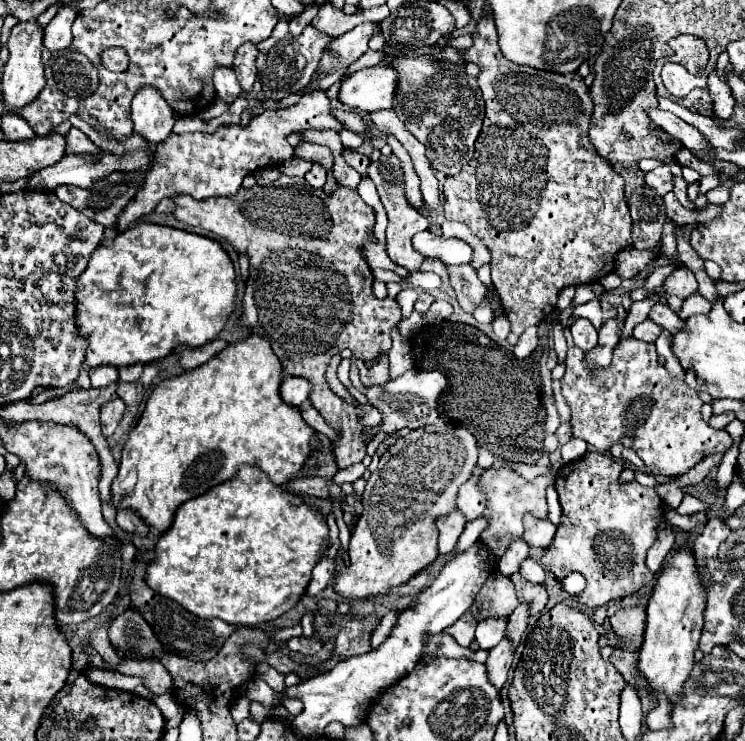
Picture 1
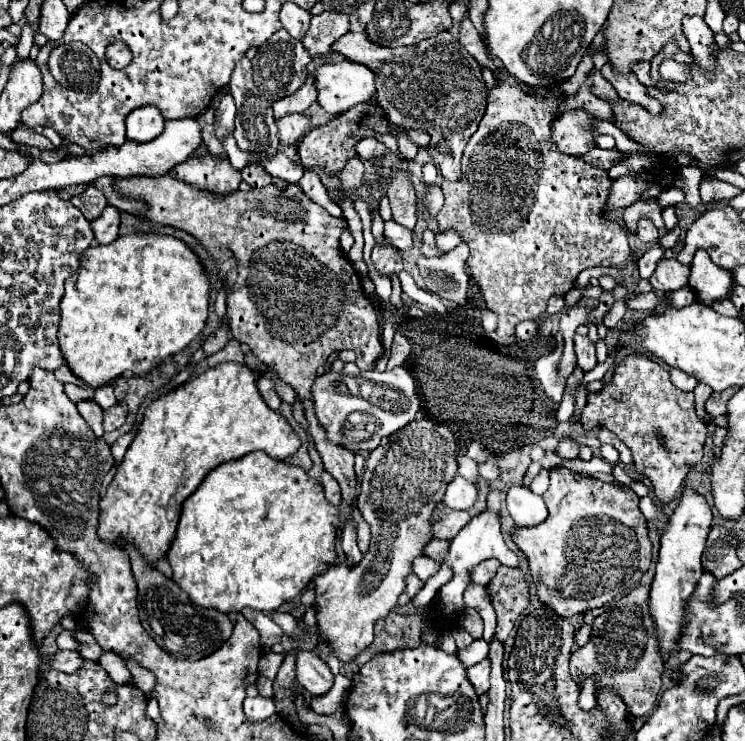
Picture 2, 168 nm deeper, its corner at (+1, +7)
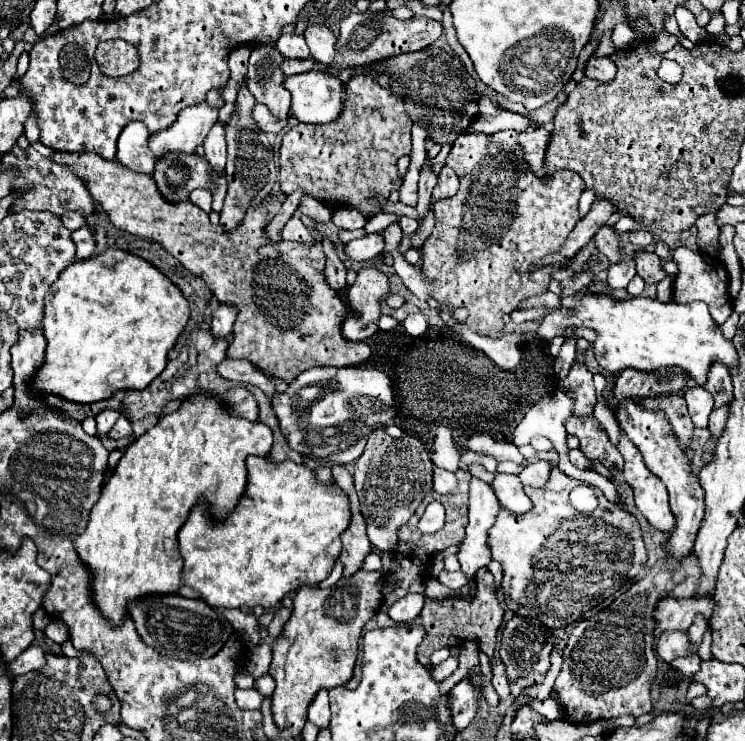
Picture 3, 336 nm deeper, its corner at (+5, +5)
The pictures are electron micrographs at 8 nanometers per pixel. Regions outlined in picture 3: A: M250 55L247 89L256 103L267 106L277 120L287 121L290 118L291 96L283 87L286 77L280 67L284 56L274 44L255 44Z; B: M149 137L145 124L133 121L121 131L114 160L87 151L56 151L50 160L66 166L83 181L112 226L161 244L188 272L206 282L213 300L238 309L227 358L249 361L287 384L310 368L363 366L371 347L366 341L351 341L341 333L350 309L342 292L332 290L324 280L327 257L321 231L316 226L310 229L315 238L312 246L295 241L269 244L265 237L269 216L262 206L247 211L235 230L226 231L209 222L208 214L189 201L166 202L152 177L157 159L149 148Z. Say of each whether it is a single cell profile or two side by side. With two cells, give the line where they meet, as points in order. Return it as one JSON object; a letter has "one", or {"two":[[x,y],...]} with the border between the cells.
{"A":"one","B":{"two":[[114,160],[132,171],[151,175]]}}

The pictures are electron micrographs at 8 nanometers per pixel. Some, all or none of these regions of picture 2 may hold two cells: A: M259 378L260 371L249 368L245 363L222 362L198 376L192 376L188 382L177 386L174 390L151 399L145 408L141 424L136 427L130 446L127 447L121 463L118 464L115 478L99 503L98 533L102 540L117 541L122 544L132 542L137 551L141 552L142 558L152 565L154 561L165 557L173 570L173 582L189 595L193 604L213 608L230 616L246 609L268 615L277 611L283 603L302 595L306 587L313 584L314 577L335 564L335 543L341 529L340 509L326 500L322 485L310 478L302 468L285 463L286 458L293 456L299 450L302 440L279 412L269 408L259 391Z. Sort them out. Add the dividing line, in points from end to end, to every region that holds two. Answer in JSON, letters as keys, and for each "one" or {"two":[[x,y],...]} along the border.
{"A":{"two":[[283,461],[255,450],[217,465],[180,505],[174,538],[165,557]]}}

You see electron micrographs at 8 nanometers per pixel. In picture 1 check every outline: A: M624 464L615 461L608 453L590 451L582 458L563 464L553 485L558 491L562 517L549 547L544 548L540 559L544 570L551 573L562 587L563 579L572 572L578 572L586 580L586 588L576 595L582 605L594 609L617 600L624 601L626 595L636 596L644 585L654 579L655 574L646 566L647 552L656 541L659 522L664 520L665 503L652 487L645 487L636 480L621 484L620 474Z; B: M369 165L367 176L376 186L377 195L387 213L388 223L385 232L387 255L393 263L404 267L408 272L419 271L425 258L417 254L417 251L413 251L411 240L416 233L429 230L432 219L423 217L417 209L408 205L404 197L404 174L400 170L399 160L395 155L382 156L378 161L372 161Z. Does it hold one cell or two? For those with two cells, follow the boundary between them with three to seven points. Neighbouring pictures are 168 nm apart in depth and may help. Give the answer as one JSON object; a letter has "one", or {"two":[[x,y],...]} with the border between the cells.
{"A":"one","B":"one"}

